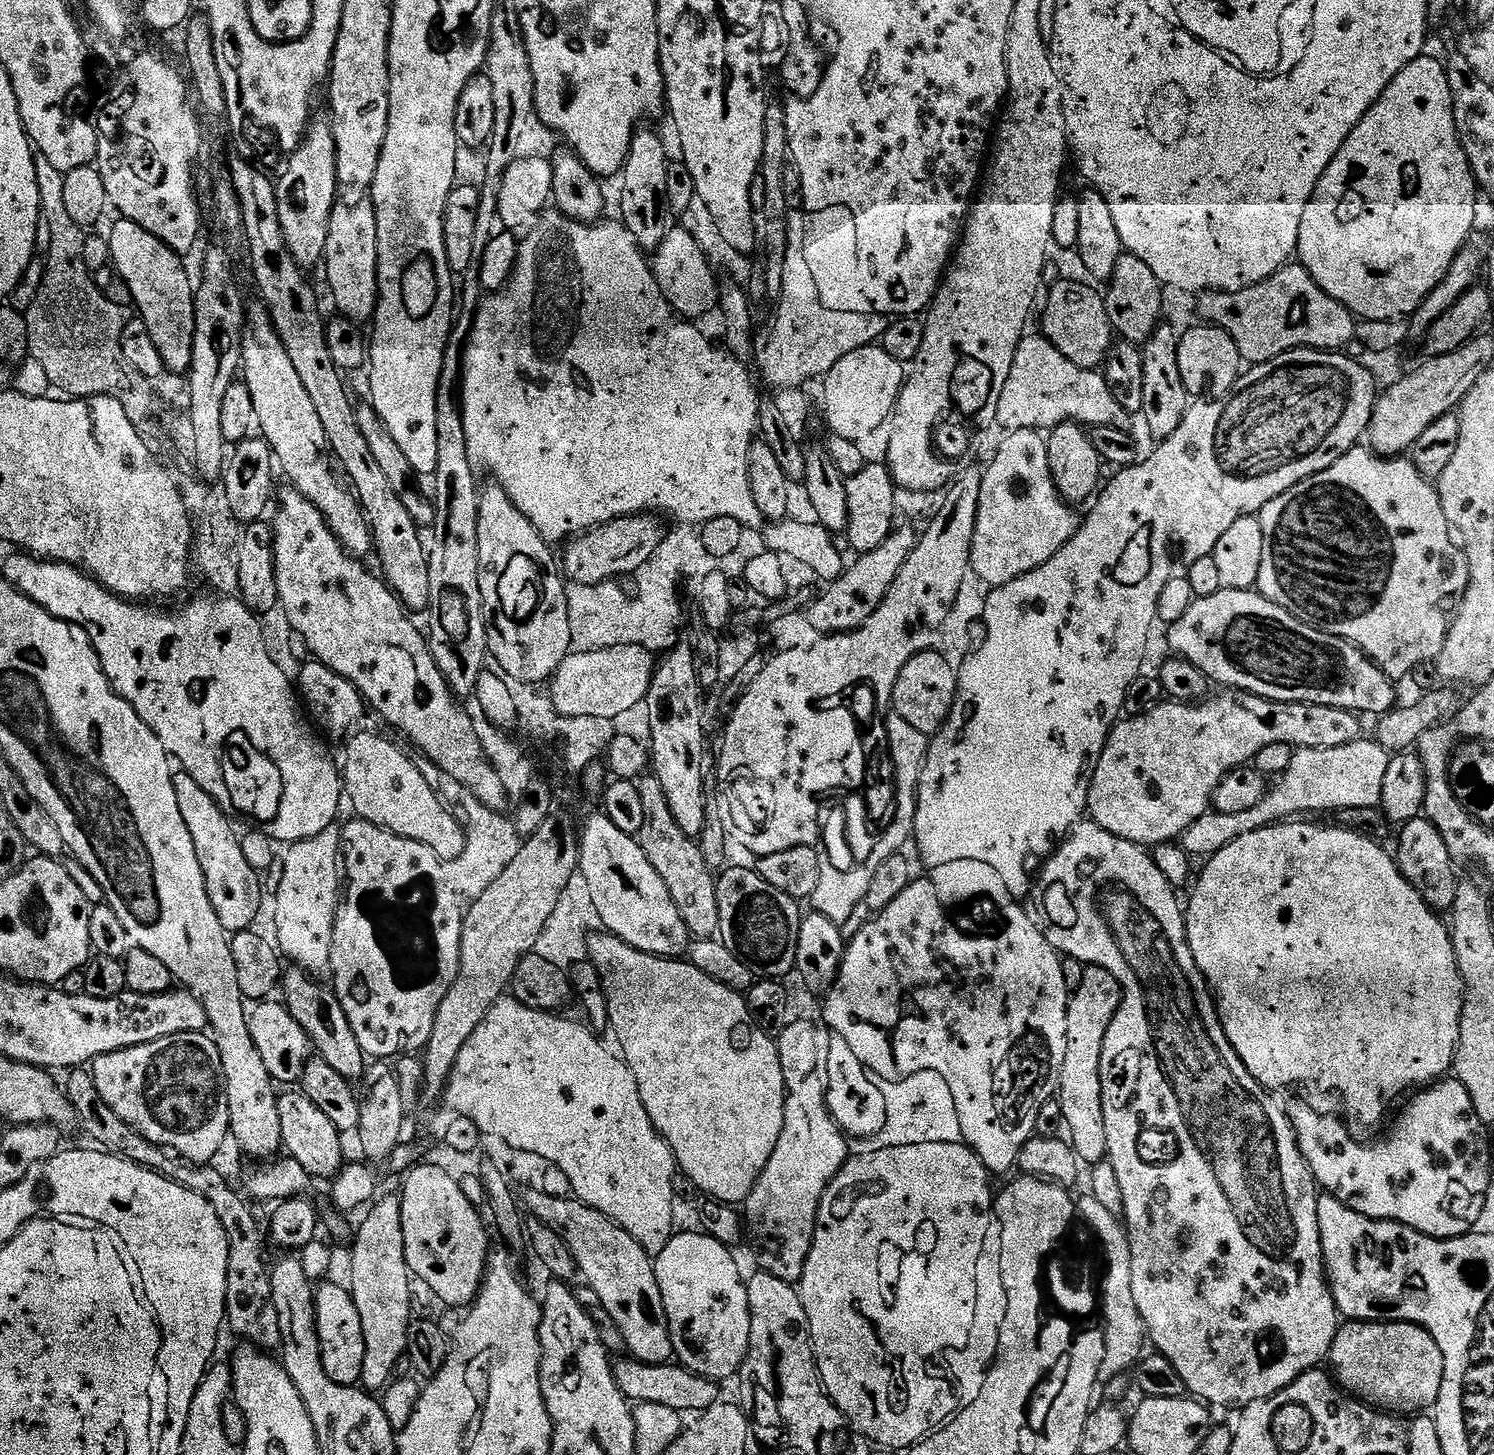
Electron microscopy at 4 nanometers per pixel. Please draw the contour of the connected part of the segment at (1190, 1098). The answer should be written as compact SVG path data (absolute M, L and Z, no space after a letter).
M1081 822L1068 833L1066 839L1057 847L1056 851L1044 860L1034 880L1034 896L1036 894L1036 900L1040 903L1040 912L1044 915L1045 921L1043 920L1043 923L1046 925L1047 938L1056 947L1056 951L1063 954L1067 959L1077 960L1077 962L1085 966L1101 968L1110 974L1114 974L1114 978L1120 987L1120 1008L1114 1014L1114 1022L1110 1022L1110 1030L1106 1030L1106 1042L1102 1046L1102 1066L1100 1067L1100 1077L1102 1078L1102 1114L1104 1115L1106 1146L1108 1147L1106 1160L1107 1163L1114 1166L1114 1174L1118 1178L1118 1183L1122 1189L1122 1200L1124 1202L1122 1223L1128 1230L1128 1241L1130 1242L1130 1274L1134 1282L1134 1306L1138 1306L1139 1319L1141 1321L1144 1320L1145 1329L1143 1328L1143 1331L1146 1333L1146 1336L1146 1331L1148 1331L1148 1336L1152 1339L1153 1346L1156 1347L1153 1349L1159 1355L1164 1356L1170 1362L1171 1366L1174 1366L1179 1378L1182 1378L1185 1389L1195 1399L1208 1406L1213 1406L1212 1404L1237 1404L1237 1406L1243 1406L1253 1404L1259 1400L1265 1400L1274 1394L1278 1394L1283 1388L1293 1384L1304 1372L1311 1372L1317 1366L1323 1365L1327 1361L1328 1351L1332 1349L1336 1331L1339 1330L1342 1323L1342 1317L1336 1310L1336 1303L1332 1297L1332 1289L1328 1287L1324 1270L1324 1255L1322 1254L1322 1246L1320 1245L1320 1219L1318 1218L1318 1202L1320 1201L1318 1185L1316 1179L1312 1177L1310 1166L1302 1158L1300 1147L1296 1141L1296 1131L1292 1129L1292 1121L1289 1120L1287 1111L1283 1107L1280 1109L1278 1105L1272 1102L1271 1098L1268 1097L1271 1096L1269 1089L1262 1087L1253 1078L1250 1070L1246 1070L1242 1058L1238 1058L1234 1046L1230 1046L1230 1042L1224 1033L1224 1027L1220 1025L1220 1018L1216 1015L1214 1001L1209 989L1204 983L1203 976L1200 974L1200 967L1196 964L1192 947L1188 941L1186 912L1182 907L1182 900L1176 897L1179 896L1177 889L1173 888L1170 881L1166 878L1166 874L1162 874L1162 870L1158 870L1155 859L1149 853L1147 856L1144 852L1147 851L1141 845L1130 842L1126 838L1118 838L1114 834L1102 830L1102 826L1091 822Z

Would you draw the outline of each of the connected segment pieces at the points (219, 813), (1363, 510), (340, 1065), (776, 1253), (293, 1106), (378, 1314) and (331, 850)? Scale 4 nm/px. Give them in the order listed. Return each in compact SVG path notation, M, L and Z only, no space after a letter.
M180 770L173 775L174 794L178 794L178 810L182 810L182 819L186 821L186 830L190 830L190 838L194 838L194 850L198 854L198 866L202 866L202 874L206 882L206 890L210 894L210 902L218 914L218 922L230 934L247 932L260 916L260 880L258 872L246 862L240 845L241 837L232 829L228 821L229 813L214 802L190 774Z
M1368 446L1351 448L1345 456L1338 458L1338 462L1334 462L1334 466L1298 482L1298 486L1286 490L1286 494L1266 502L1264 509L1258 513L1258 519L1262 526L1262 570L1258 570L1256 588L1261 596L1282 606L1299 620L1322 626L1325 632L1341 636L1354 647L1361 648L1389 678L1408 676L1419 664L1435 661L1439 656L1448 637L1448 629L1452 627L1454 613L1464 603L1470 570L1464 550L1454 539L1452 527L1448 525L1437 485L1427 480L1412 465L1411 459L1378 456Z
M285 971L282 976L282 992L284 997L282 1003L287 1008L288 1013L306 1030L306 1034L312 1040L312 1047L315 1055L321 1060L325 1060L329 1066L334 1066L342 1078L353 1082L360 1082L364 1079L366 1067L366 1057L362 1046L358 1046L358 1038L354 1038L354 1030L350 1030L350 1022L338 1002L335 992L331 987L315 984L312 980L307 980L307 975L299 971Z
M794 1020L785 1023L776 1045L782 1062L784 1079L782 1134L778 1134L778 1146L774 1146L774 1154L770 1154L770 1162L766 1162L766 1170L762 1170L754 1190L742 1205L742 1219L746 1225L747 1239L752 1239L752 1244L756 1247L756 1260L760 1263L757 1265L763 1271L774 1274L774 1278L782 1278L782 1282L796 1286L799 1285L802 1274L806 1270L806 1258L814 1242L822 1198L832 1179L839 1174L847 1161L847 1138L828 1109L826 1077L830 1054L829 1031L819 1023L816 1025L808 1020Z
M296 1090L285 1092L288 1093L283 1093L278 1102L278 1122L282 1122L283 1151L296 1159L317 1181L331 1181L339 1175L346 1164L344 1144L340 1141L343 1140L341 1132L334 1126L334 1122L330 1122L330 1118L326 1118L326 1114L322 1114L322 1110L318 1110L318 1106L314 1106L314 1102L310 1102L310 1098Z
M396 1194L382 1196L367 1209L368 1217L361 1222L360 1229L355 1229L352 1284L350 1283L354 1306L358 1306L358 1318L362 1318L362 1338L366 1342L366 1358L362 1358L360 1384L373 1394L386 1389L397 1375L396 1367L400 1360L402 1364L408 1350L408 1325L414 1319L414 1277L408 1271L406 1262L400 1198Z
M333 826L331 828L327 828L326 830L322 830L322 834L314 834L314 838L306 838L305 840L299 840L299 842L297 842L297 844L293 844L291 845L291 847L289 847L287 849L288 852L285 854L284 856L284 869L281 870L280 872L280 885L277 886L276 888L276 940L278 943L280 943L280 948L282 951L285 952L286 955L289 956L290 959L293 960L295 965L295 967L297 969L300 970L308 970L308 969L304 969L304 968L324 968L327 969L329 967L329 965L331 965L332 963L332 943L334 942L334 926L336 925L336 914L338 911L338 905L342 899L342 864L341 864L341 856L342 856L342 832L341 829L339 827Z

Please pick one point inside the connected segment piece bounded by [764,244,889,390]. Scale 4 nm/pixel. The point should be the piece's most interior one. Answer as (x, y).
(806, 341)

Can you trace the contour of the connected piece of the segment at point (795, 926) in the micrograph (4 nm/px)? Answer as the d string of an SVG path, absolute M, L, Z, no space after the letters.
M725 867L723 871L716 876L716 889L718 890L718 918L720 919L720 935L719 939L724 941L724 945L737 956L738 959L753 974L760 978L784 978L787 972L791 973L795 969L795 959L798 956L799 950L799 930L802 919L802 911L800 912L801 905L794 898L790 898L790 894L782 894L782 890L774 890L774 886L770 886L770 882L766 882L766 878L762 878L759 871L748 868L731 868Z

